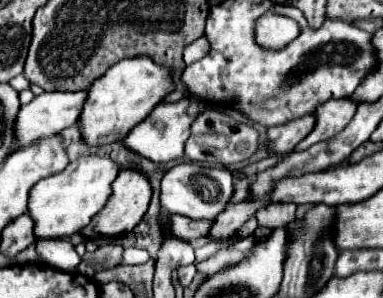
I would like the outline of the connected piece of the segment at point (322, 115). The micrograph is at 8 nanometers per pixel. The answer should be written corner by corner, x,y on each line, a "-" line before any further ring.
354,99
326,101
326,105
318,105
318,109
316,109
318,125
314,127
314,133
310,133
310,137
306,137
306,141
302,141
302,145
298,145
298,151
304,151
314,143
320,143
320,141
326,141
326,139
338,135
354,117
356,107
358,107
358,101
354,101

